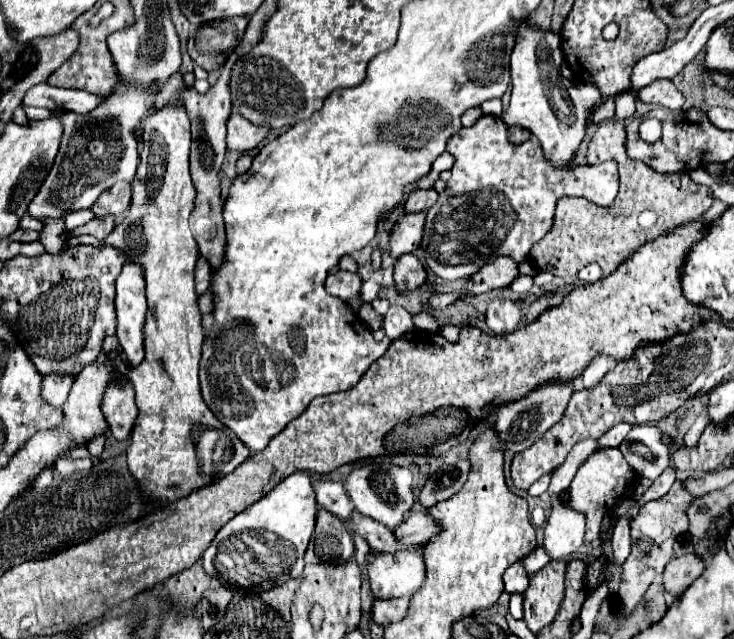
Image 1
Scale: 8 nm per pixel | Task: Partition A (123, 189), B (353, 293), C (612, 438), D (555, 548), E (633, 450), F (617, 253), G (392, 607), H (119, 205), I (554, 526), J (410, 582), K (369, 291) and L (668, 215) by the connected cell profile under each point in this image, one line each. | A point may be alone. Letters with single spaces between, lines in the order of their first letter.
A H
B
C
D I
E
F L
G
J
K

